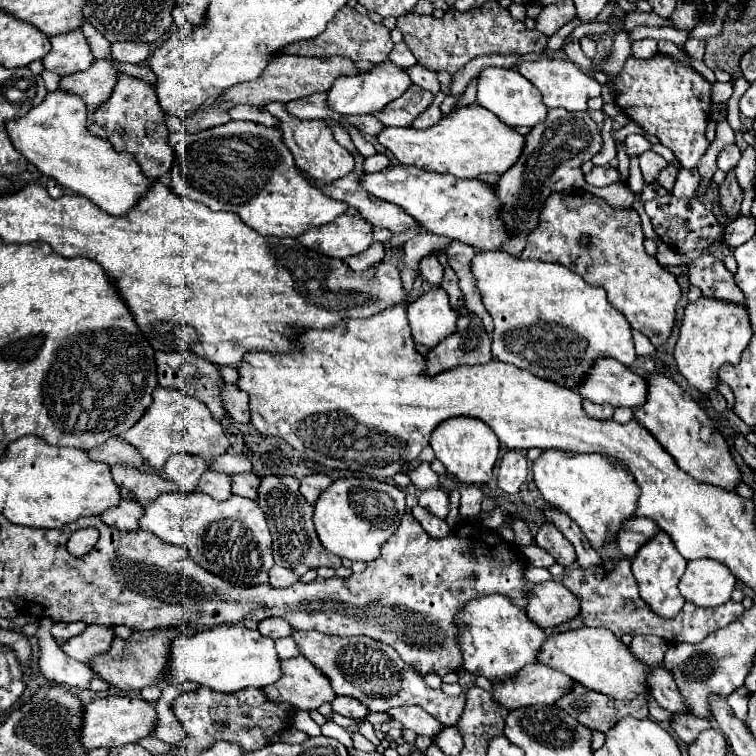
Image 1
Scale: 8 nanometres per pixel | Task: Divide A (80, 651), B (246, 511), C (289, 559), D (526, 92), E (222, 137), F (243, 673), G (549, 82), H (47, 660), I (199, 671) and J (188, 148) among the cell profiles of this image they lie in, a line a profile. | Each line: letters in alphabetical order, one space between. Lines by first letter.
A
B
C
D
E J
F I
G
H

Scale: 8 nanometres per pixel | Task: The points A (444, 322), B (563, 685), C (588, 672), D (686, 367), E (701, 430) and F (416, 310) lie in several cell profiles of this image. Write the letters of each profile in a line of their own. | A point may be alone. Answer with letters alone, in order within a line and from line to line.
A F
B
C
D
E

